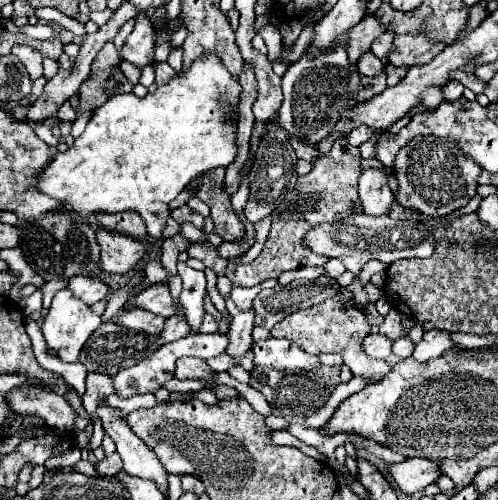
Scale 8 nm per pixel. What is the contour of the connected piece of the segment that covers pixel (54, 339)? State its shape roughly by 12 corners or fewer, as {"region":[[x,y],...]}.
{"region":[[69,288],[53,296],[41,330],[63,362],[77,362],[101,316]]}

